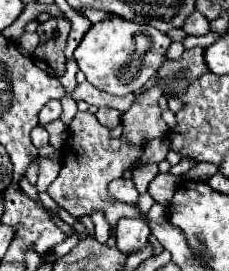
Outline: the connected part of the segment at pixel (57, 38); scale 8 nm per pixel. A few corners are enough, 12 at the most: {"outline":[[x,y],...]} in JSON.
{"outline":[[72,23],[38,25],[34,63],[52,77],[66,71],[64,45]]}

